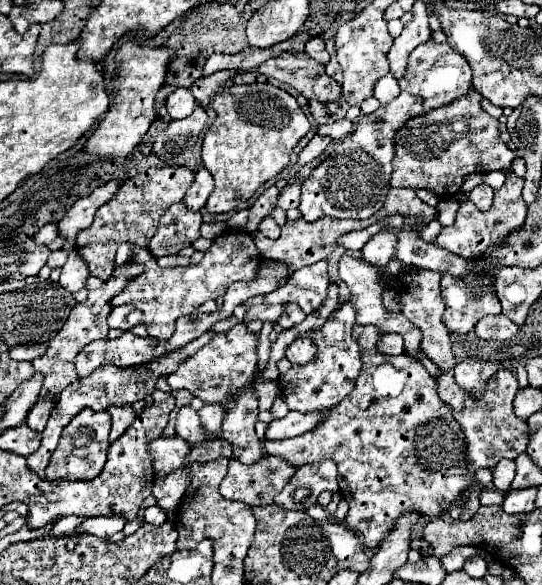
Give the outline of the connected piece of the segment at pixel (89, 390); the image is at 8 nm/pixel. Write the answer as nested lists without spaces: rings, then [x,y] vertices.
[[[209,330],[209,332],[201,334],[199,338],[195,338],[193,342],[185,344],[183,348],[177,348],[177,350],[171,350],[171,352],[167,352],[167,354],[161,354],[159,358],[153,358],[151,362],[141,364],[141,366],[127,366],[127,368],[111,366],[111,364],[99,366],[99,368],[93,370],[89,376],[79,378],[79,380],[75,380],[73,384],[69,384],[69,386],[59,394],[59,400],[57,400],[57,404],[55,404],[55,408],[53,408],[53,412],[51,412],[51,416],[49,416],[49,422],[47,422],[43,434],[41,434],[41,446],[39,446],[39,450],[37,450],[35,454],[31,454],[31,458],[27,458],[27,466],[29,466],[35,474],[39,474],[41,478],[45,478],[43,470],[45,470],[47,462],[51,460],[51,454],[53,454],[53,450],[55,450],[59,438],[61,438],[61,432],[63,432],[63,428],[71,422],[71,418],[75,418],[75,414],[79,414],[79,410],[83,410],[83,408],[87,408],[87,406],[93,408],[93,410],[107,410],[109,406],[125,406],[125,404],[133,404],[133,402],[137,402],[137,400],[143,400],[145,396],[149,396],[149,394],[155,390],[157,378],[175,372],[181,362],[185,362],[189,356],[193,356],[193,354],[195,354],[201,346],[205,346],[213,336],[215,336],[215,332]]]

